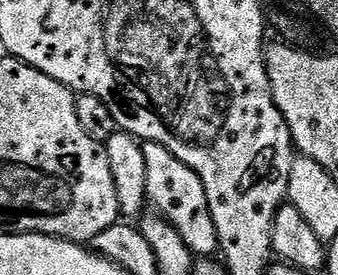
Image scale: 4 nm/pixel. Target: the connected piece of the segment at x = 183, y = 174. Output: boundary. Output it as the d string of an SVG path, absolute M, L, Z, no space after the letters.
M153 141L143 142L144 154L146 155L146 191L148 192L148 205L151 206L159 216L170 222L174 231L182 235L182 243L200 259L208 259L219 250L218 235L214 227L214 215L210 215L210 203L206 199L206 187L202 187L202 179L182 159L178 159L166 147L162 147Z

